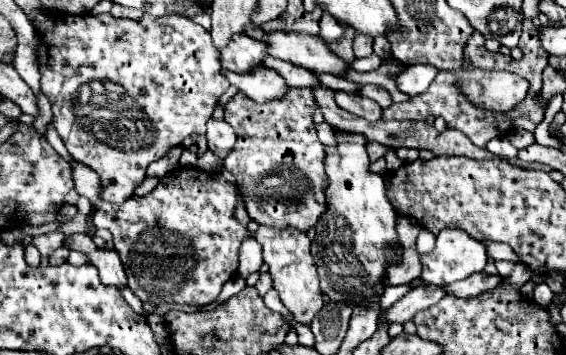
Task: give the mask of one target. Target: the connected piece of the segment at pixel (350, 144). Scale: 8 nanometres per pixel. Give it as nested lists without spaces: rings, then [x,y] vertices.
[[[336,132],[336,148],[326,148],[328,188],[326,214],[318,220],[312,256],[320,274],[320,288],[330,300],[362,302],[374,294],[374,286],[384,280],[388,270],[386,244],[394,244],[394,252],[402,252],[396,236],[396,214],[386,198],[384,178],[370,172],[366,154],[366,138],[354,132]]]

